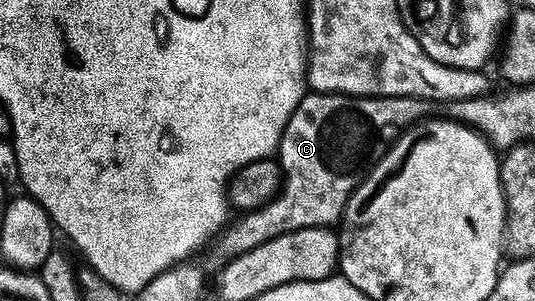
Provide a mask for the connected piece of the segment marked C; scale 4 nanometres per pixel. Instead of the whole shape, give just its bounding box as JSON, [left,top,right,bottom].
[228,91,435,253]

